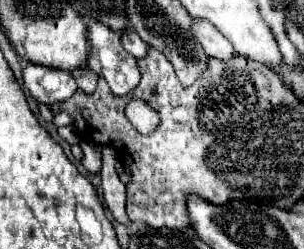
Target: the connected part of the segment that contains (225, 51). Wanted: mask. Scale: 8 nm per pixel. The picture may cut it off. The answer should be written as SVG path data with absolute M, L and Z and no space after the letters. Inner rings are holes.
M191 20L191 34L193 38L201 44L201 48L205 50L205 54L219 58L219 60L229 60L233 58L237 52L233 50L231 42L217 32L217 28L213 28L213 24L209 24L207 20Z

